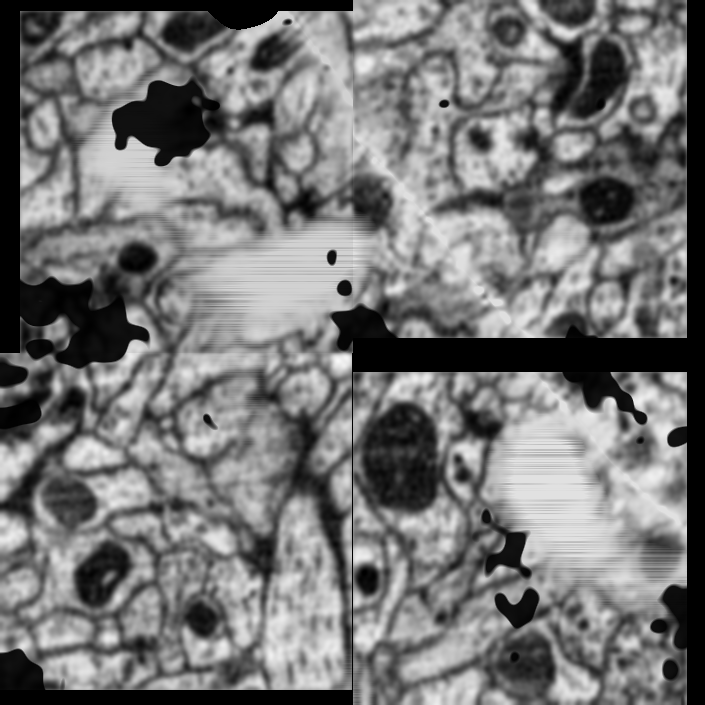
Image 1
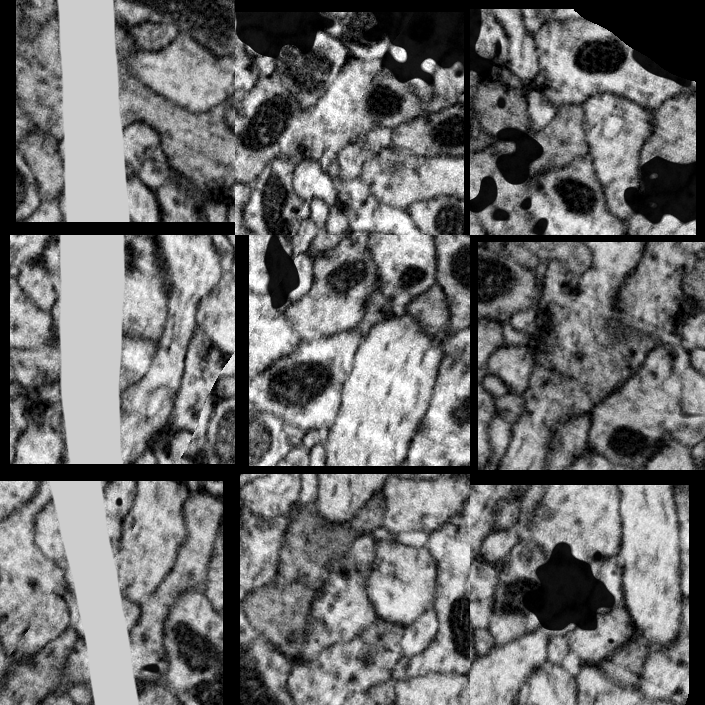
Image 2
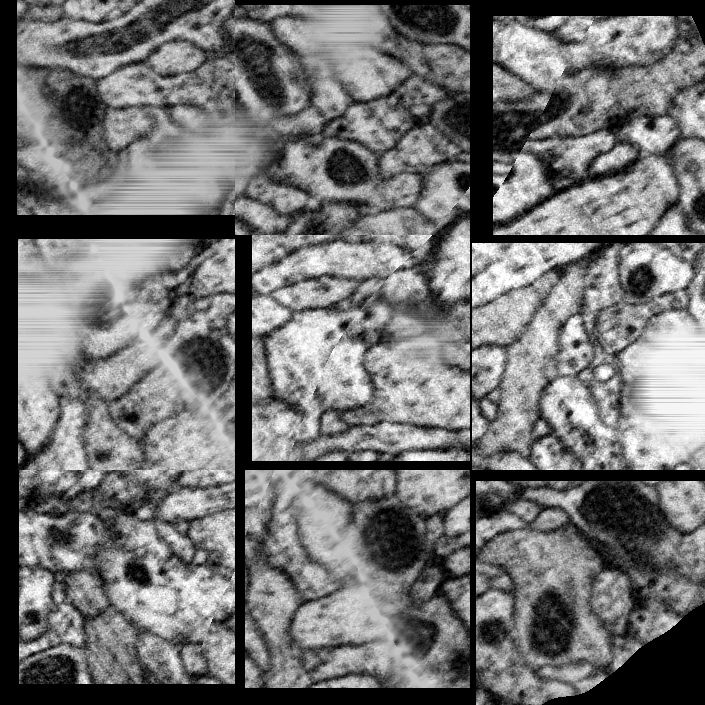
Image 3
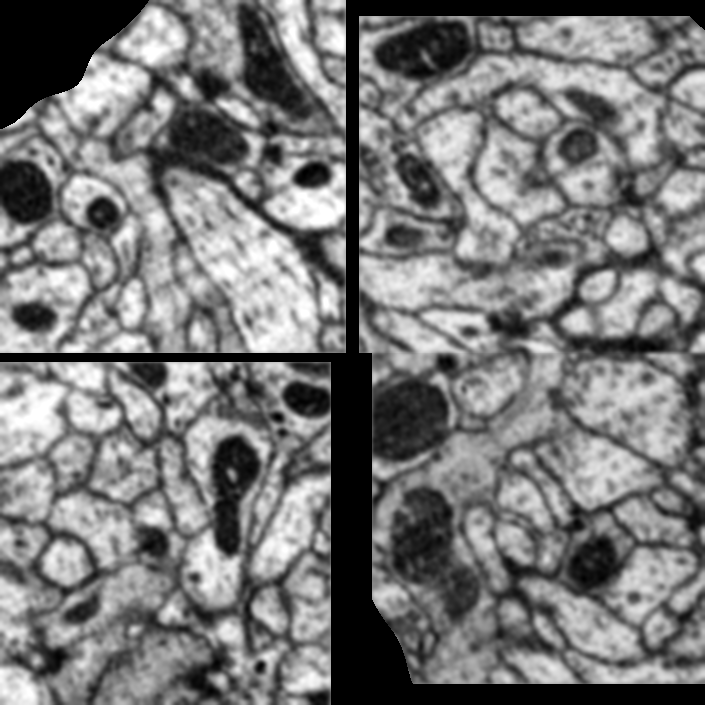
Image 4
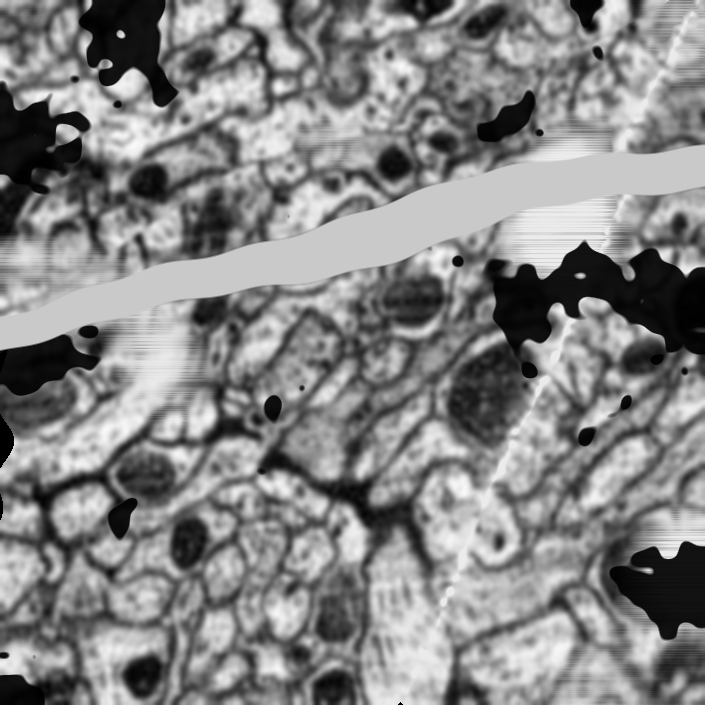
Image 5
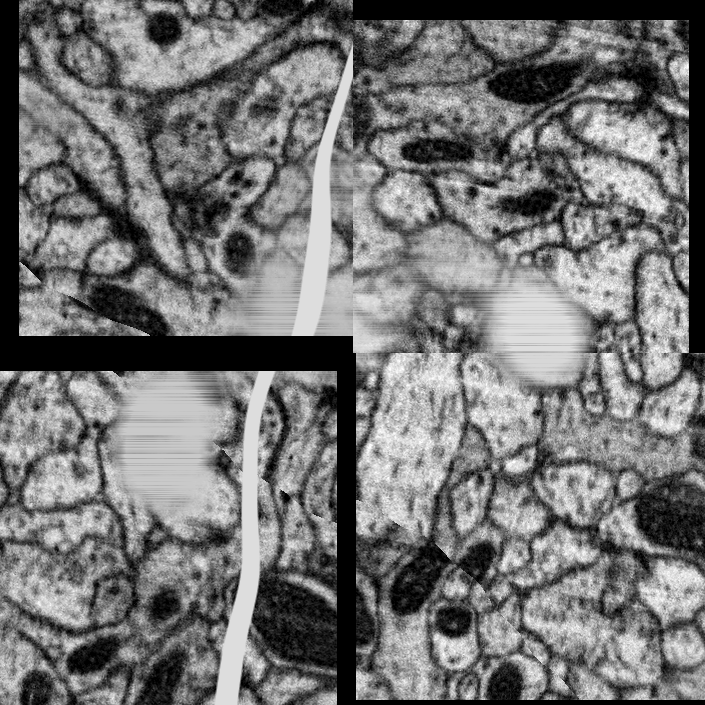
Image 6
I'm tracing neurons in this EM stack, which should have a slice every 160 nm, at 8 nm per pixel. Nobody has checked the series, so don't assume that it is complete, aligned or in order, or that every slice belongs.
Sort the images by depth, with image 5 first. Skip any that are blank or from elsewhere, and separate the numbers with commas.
5, 1, 3, 4, 6, 2

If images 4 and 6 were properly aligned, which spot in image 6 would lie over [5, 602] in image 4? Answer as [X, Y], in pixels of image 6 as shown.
[496, 204]

